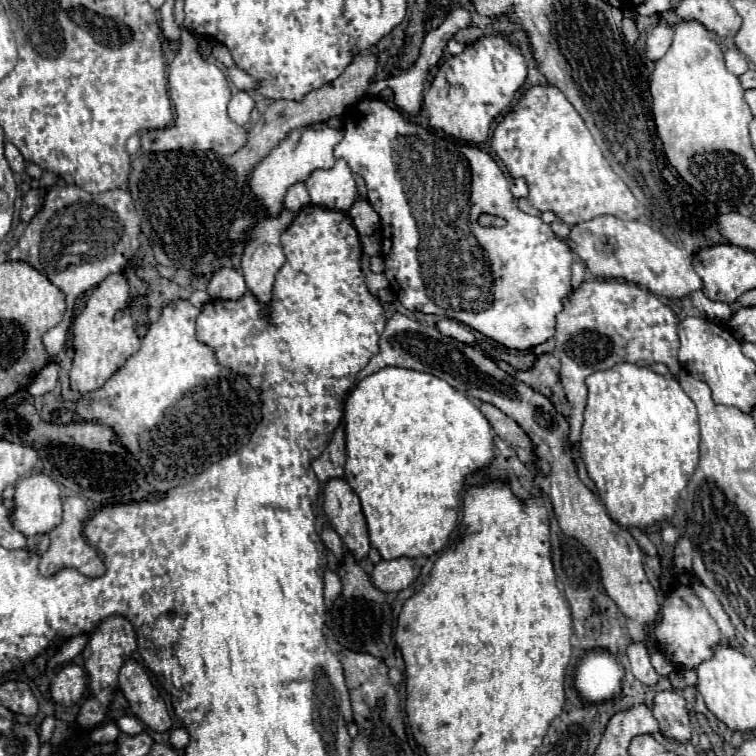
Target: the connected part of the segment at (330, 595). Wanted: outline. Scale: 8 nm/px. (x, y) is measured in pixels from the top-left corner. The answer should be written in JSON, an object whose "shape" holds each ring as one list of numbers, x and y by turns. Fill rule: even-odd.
{"shape":[[327,571,325,573,325,605,331,607,331,601,335,601,335,595,339,595,341,591,341,581,337,577,337,573]]}

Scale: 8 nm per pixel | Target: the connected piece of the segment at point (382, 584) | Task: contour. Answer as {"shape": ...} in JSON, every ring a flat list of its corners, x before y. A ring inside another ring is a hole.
{"shape":[[409,557,379,561,371,573,375,587,385,593,407,589,417,577,419,577,419,567,415,559,409,559]]}

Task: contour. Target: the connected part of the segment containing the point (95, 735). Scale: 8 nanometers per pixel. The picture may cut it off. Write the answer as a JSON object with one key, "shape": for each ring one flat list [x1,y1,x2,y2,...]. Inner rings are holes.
{"shape":[[107,721,107,723,103,723,103,725,99,725,99,727,95,727,93,731,91,731,91,741,95,741,95,743,109,743,109,741,115,741,117,737,119,737,119,727,117,727,117,723,115,721]]}

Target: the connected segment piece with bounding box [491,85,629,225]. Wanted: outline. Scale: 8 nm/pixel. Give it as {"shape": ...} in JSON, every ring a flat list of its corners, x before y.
{"shape":[[533,85,529,87,517,105,501,119,501,123,493,131,491,147,495,155,503,161,511,177,523,177,529,185,527,201,543,211,553,211,561,221,567,225,577,225,583,221,589,221,599,215,613,215,619,219,625,219,627,205,625,205,625,191,629,187,623,183,621,177,617,177,603,157,601,149,597,147,595,139,591,137,589,129,585,127,583,119,575,111,575,107,567,101,567,97,553,85]]}

